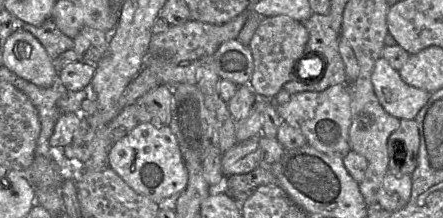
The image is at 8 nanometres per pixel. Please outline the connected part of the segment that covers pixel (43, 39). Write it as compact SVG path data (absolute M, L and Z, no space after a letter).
M48 18L41 25L32 25L21 21L19 22L19 29L34 35L52 60L74 47L74 40L61 32L52 18Z

